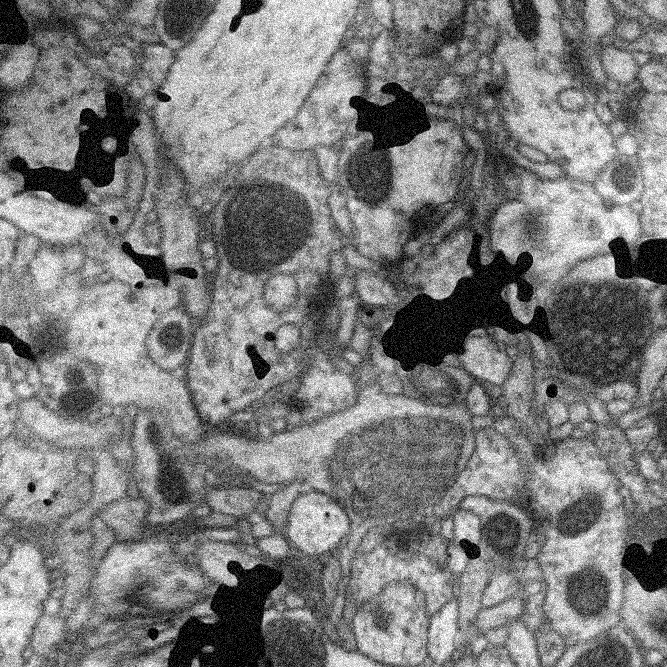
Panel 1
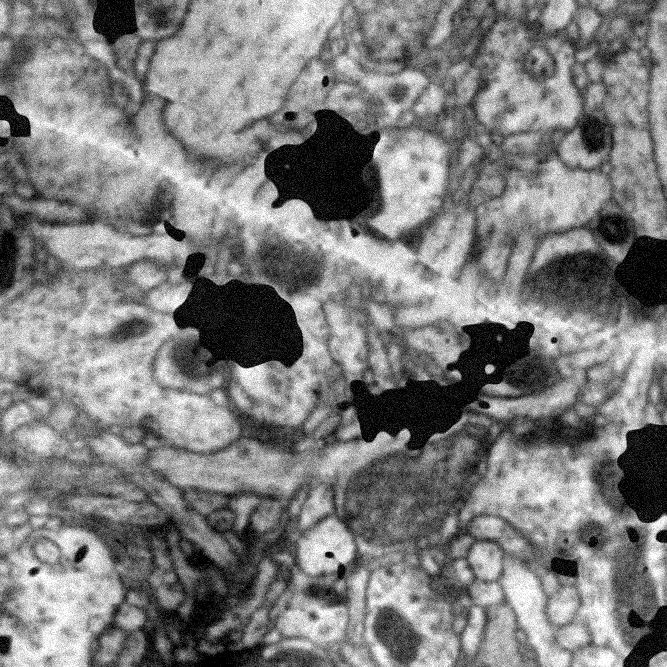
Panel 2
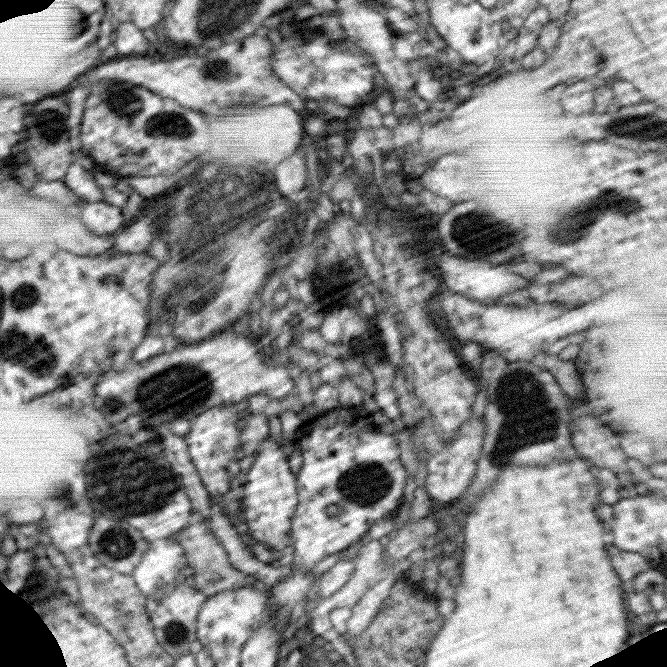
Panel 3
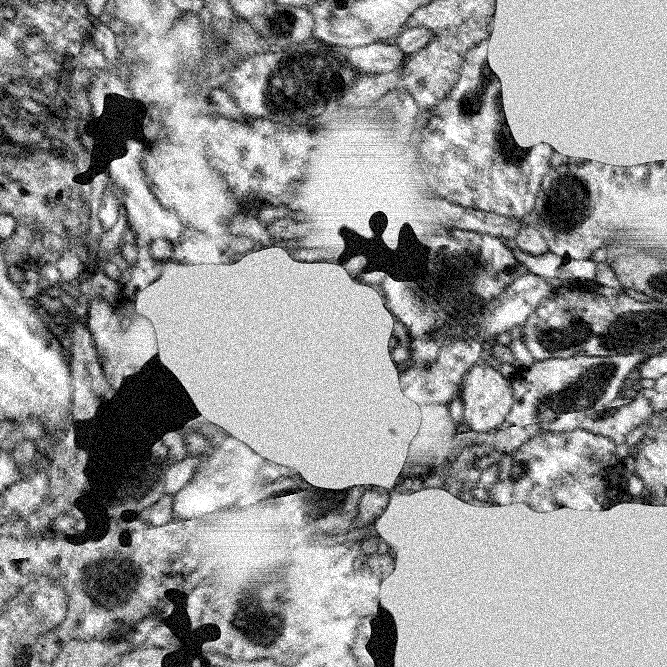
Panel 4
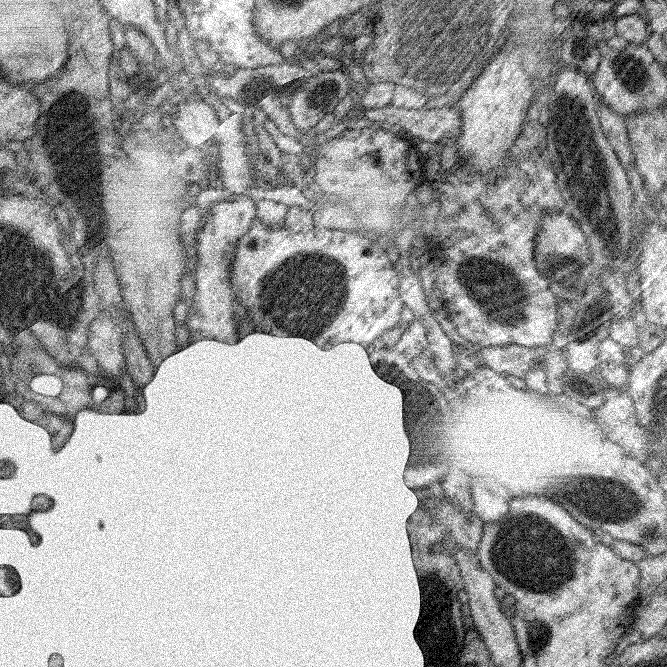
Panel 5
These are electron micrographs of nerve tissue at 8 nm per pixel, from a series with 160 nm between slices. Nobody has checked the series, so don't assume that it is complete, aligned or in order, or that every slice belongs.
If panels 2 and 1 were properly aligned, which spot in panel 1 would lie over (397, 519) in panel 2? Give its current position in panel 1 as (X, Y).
(384, 491)

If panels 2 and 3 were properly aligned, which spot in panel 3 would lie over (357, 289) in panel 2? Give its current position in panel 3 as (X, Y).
(366, 398)

